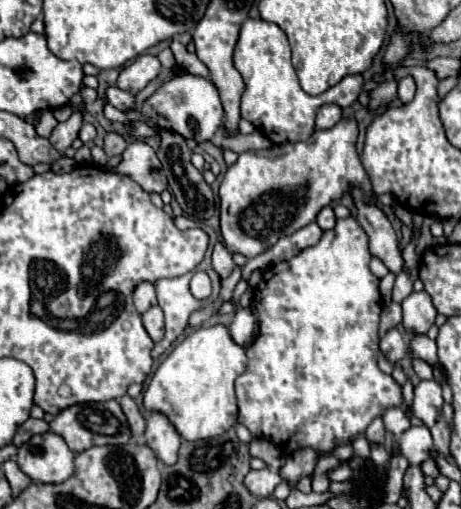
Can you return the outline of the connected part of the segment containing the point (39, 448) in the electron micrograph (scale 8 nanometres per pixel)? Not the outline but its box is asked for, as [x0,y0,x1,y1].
[16,431,74,483]

